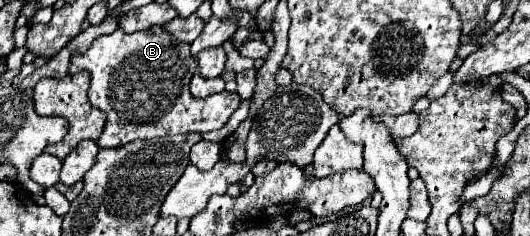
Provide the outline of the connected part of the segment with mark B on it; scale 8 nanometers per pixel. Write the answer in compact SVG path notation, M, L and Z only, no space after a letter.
M159 25L131 35L117 29L111 35L95 39L89 51L71 59L69 73L83 69L91 71L91 105L107 113L105 131L97 141L99 147L121 147L135 139L215 131L229 121L241 103L241 97L229 91L207 99L191 97L189 81L197 69L197 61L191 59L187 43L177 41Z

